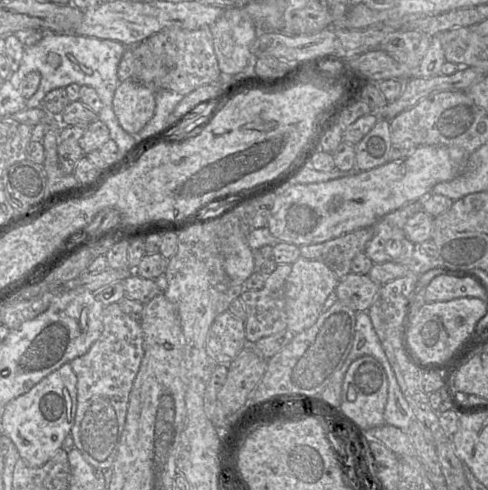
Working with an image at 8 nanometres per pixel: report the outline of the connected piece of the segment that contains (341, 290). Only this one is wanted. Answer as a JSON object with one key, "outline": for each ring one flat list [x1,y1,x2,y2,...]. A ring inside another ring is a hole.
{"outline":[[350,272,339,280,335,289,339,301,356,312,368,311,380,286,368,275]]}

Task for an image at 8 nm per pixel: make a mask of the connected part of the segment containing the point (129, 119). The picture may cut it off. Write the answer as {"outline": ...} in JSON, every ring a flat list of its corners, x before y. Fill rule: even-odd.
{"outline":[[137,80,119,83,113,97,113,110,121,127,136,135,152,119,156,108,155,93]]}

